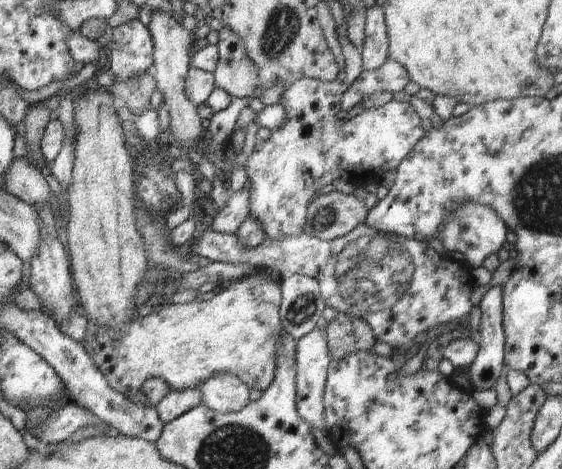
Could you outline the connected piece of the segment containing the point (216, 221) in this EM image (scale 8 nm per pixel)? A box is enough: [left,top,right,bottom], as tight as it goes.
[211,180,249,235]

